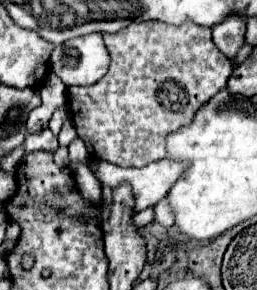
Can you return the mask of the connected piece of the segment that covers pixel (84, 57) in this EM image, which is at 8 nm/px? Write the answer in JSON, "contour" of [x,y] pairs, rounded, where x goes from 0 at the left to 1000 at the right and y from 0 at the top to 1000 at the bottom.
{"contour":[[[339,117],[214,159],[191,221],[253,297],[354,297],[416,255],[424,179],[393,117]]]}

